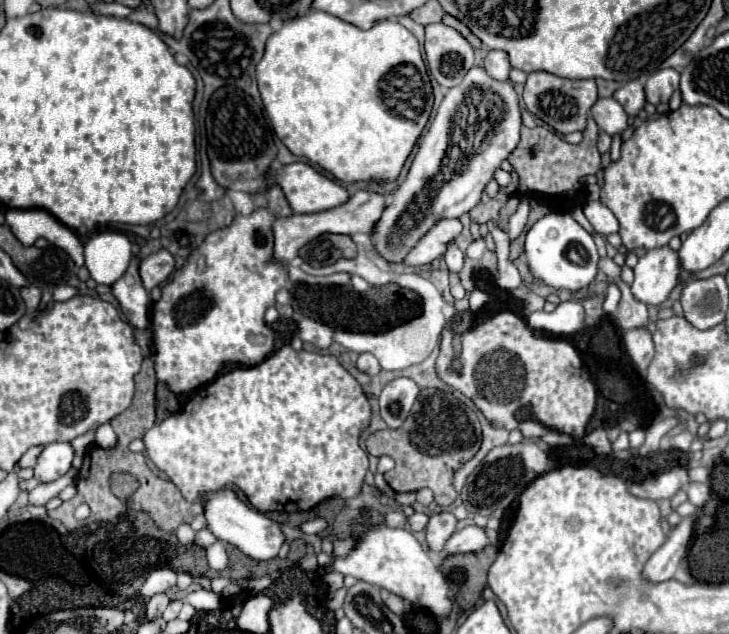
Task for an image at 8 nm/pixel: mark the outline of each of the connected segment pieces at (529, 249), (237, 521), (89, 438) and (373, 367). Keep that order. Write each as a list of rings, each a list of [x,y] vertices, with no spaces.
[[[547,213],[541,217],[525,235],[525,257],[531,275],[553,289],[583,289],[597,275],[599,253],[593,237],[569,215],[569,213]]]
[[[221,489],[217,493],[209,493],[203,501],[205,507],[205,519],[207,519],[207,527],[209,531],[219,537],[225,543],[231,543],[235,547],[239,547],[245,555],[249,555],[251,559],[259,559],[259,561],[269,561],[273,557],[277,557],[281,545],[285,543],[285,533],[283,529],[271,521],[269,517],[265,517],[263,513],[247,507],[233,491],[229,489]]]
[[[89,431],[89,433],[85,433],[85,435],[79,435],[77,439],[71,441],[71,445],[73,445],[73,451],[75,451],[77,455],[85,455],[91,447],[95,447],[95,433]]]
[[[361,353],[361,355],[359,355],[359,359],[357,359],[357,369],[363,371],[363,373],[367,373],[367,375],[377,375],[377,373],[381,371],[379,361],[377,361],[375,355],[371,355],[371,353]]]

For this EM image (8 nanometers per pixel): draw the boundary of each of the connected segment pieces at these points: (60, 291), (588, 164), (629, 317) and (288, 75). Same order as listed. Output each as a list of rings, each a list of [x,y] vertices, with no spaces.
[[[59,285],[53,291],[53,299],[55,301],[67,301],[67,299],[71,299],[75,295],[77,295],[77,289],[75,287],[69,287],[69,285]]]
[[[589,117],[587,129],[585,129],[585,139],[579,145],[571,145],[563,139],[559,139],[557,133],[545,127],[535,127],[535,129],[521,129],[521,141],[515,147],[515,151],[509,155],[509,163],[515,167],[515,171],[521,177],[521,185],[527,187],[529,191],[535,193],[547,193],[547,195],[557,195],[569,191],[581,177],[585,175],[595,175],[601,169],[601,155],[597,153],[597,135],[599,127],[597,123]]]
[[[615,279],[615,283],[621,287],[621,293],[623,293],[623,297],[621,297],[619,305],[617,305],[617,311],[615,311],[617,323],[623,329],[627,329],[627,331],[631,331],[635,327],[647,327],[647,331],[653,333],[655,331],[655,323],[651,323],[651,319],[649,319],[647,305],[641,303],[641,301],[637,301],[631,295],[627,283],[623,283],[621,279]]]
[[[311,11],[295,21],[287,21],[283,25],[281,31],[273,33],[267,39],[267,47],[265,47],[265,55],[257,65],[257,85],[261,91],[261,99],[265,105],[265,111],[271,119],[273,131],[277,133],[277,137],[281,139],[281,143],[297,157],[305,157],[311,163],[319,165],[321,169],[329,171],[335,179],[339,179],[341,183],[357,183],[357,181],[377,181],[377,183],[389,183],[395,181],[409,157],[409,153],[413,151],[423,127],[429,121],[431,109],[433,109],[433,89],[431,83],[427,81],[427,69],[421,57],[421,49],[419,43],[415,39],[415,35],[411,31],[407,31],[399,21],[395,19],[387,19],[381,21],[377,27],[363,31],[351,23],[345,23],[343,19],[329,15],[325,11]]]

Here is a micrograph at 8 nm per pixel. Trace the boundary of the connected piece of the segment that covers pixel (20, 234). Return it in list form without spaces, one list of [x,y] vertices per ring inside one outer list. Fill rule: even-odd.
[[[13,209],[13,211],[7,211],[5,219],[7,219],[7,225],[11,227],[13,235],[21,243],[27,243],[27,247],[33,245],[37,239],[45,237],[49,243],[67,251],[67,255],[71,255],[71,259],[75,261],[77,267],[83,267],[81,241],[69,227],[63,227],[63,223],[59,223],[53,215],[47,215],[47,211]]]

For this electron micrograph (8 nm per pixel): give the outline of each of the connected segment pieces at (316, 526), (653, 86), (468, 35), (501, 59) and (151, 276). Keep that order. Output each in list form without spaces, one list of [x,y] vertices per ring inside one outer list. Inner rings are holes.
[[[317,517],[317,519],[313,519],[313,521],[303,523],[303,525],[301,525],[301,531],[303,531],[303,533],[325,533],[325,531],[329,531],[329,523],[327,523],[325,519]]]
[[[675,69],[655,71],[645,83],[647,103],[651,103],[651,105],[667,103],[669,97],[677,91],[677,87],[679,87],[679,73]]]
[[[445,15],[445,17],[443,17],[443,23],[449,25],[449,27],[453,27],[453,29],[457,29],[457,31],[459,31],[459,33],[461,33],[461,35],[463,35],[463,37],[465,37],[465,39],[475,47],[475,49],[481,49],[481,47],[483,47],[483,43],[481,43],[481,41],[479,41],[479,39],[477,39],[477,37],[475,37],[475,35],[473,35],[473,33],[471,33],[463,23],[461,23],[461,21],[457,21],[455,17]]]
[[[489,51],[485,57],[485,71],[497,79],[497,81],[507,81],[509,79],[509,59],[505,51]]]
[[[165,249],[145,257],[139,263],[139,275],[143,279],[143,287],[147,287],[147,291],[151,291],[153,287],[161,285],[173,273],[173,269],[175,269],[173,255]]]

